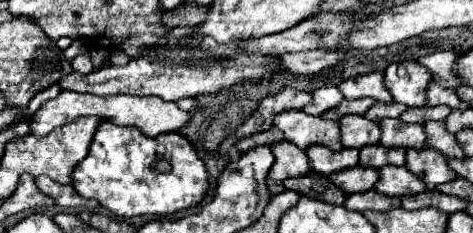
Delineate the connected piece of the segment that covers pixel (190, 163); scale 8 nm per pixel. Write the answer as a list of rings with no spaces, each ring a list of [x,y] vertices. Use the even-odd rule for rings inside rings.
[[[102,121],[84,161],[72,173],[72,185],[82,197],[96,199],[102,207],[122,217],[134,215],[170,215],[188,207],[196,207],[210,187],[206,165],[198,159],[194,145],[180,133],[146,137],[138,127],[120,127],[112,121]]]

